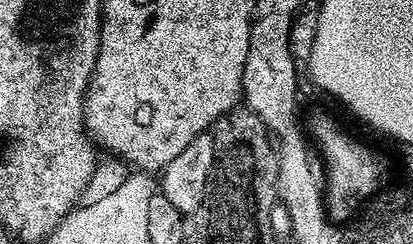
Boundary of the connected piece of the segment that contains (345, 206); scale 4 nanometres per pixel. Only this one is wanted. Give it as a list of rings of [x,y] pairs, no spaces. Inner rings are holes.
[[[321,108],[313,109],[307,116],[306,131],[315,145],[324,169],[324,210],[328,220],[343,223],[352,219],[363,203],[374,196],[382,178],[390,172],[389,164],[369,147],[353,142],[336,120]]]

